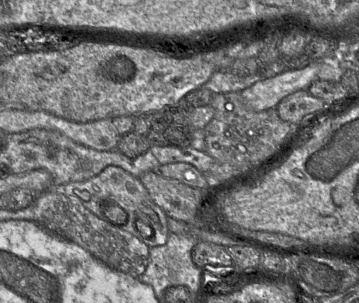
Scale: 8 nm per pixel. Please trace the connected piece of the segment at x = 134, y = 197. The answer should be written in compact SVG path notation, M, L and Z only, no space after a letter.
M108 166L98 175L79 182L51 185L48 189L69 198L79 198L80 203L98 218L125 230L148 247L162 246L169 236L168 216L151 199L139 178L118 166Z

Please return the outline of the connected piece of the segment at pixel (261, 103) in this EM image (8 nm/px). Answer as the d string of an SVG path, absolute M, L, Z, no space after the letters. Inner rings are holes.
M311 61L303 69L288 70L274 77L259 81L241 91L246 107L255 112L276 108L288 95L307 90L318 79L320 61Z

